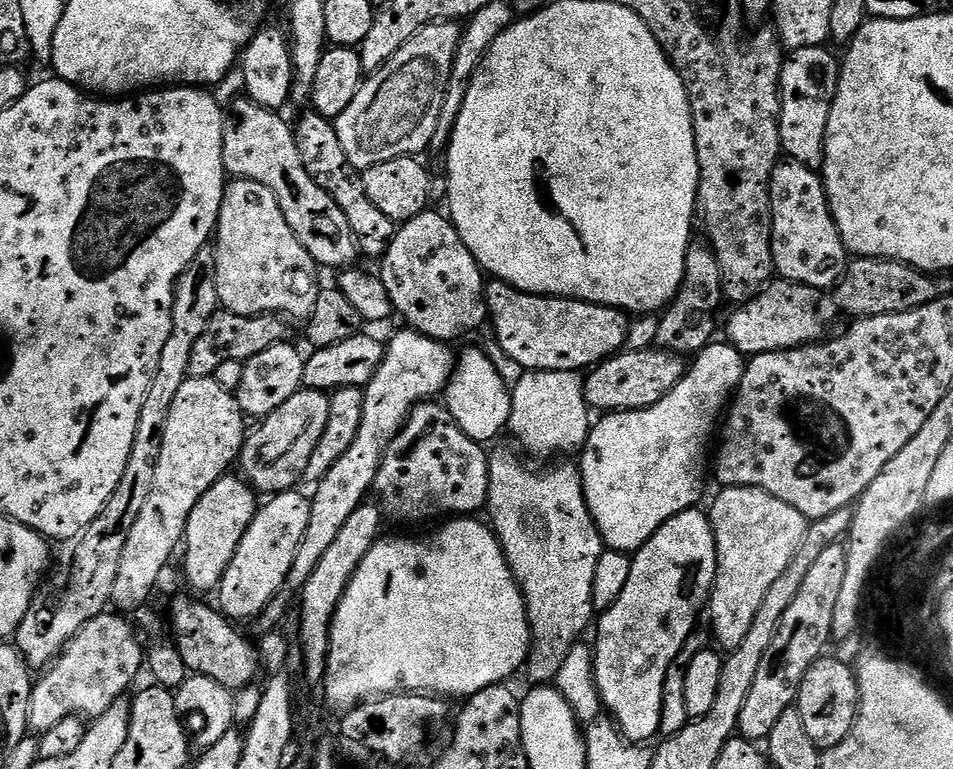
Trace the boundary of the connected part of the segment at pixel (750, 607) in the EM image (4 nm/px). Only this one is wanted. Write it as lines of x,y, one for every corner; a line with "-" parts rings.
724,488
716,496
716,501
710,507
710,519
714,538
716,539
716,580
712,584
710,597
710,612
712,608
711,635
721,644
724,650
737,648
746,638
750,626
754,623
754,614
758,614
758,606
762,606
762,598
766,598
770,586
790,566
790,558
802,546
802,538
806,538
806,530
810,521
794,506
786,506
778,498
766,494
760,488

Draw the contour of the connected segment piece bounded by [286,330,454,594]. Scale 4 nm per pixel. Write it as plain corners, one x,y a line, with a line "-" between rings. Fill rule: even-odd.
403,331
392,341
387,341
384,361
372,381
364,388
362,426
358,426
358,435
353,445
330,468
326,478
315,481
316,493
310,496
310,526
306,526
304,541
298,546
294,566
288,575
286,588
292,594
299,594
306,582
310,582
310,574
314,574
322,554
326,554
350,514
354,514
354,510
358,510
358,506
369,499
386,450
402,430
408,415
418,405
439,397
452,377
454,353
448,349
451,347
445,341
431,340
420,332

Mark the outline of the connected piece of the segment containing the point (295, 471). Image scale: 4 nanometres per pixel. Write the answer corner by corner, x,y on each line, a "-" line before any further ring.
306,387
286,398
278,410
263,417
257,423
260,425
247,433
238,459
239,475
260,494
293,491
299,485
296,483
304,480
310,454
314,454
322,438
322,430
326,430
326,422
330,422
331,405
332,401
325,393

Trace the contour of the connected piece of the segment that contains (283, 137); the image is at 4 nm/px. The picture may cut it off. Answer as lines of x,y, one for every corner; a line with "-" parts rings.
247,98
231,101
230,115
224,121
224,166
227,175
242,180
262,182
278,198
290,230
306,246
317,265
344,270
355,265
358,241
342,214
342,206
306,174
302,154
298,154
296,133
291,123
280,117
279,111
263,108

